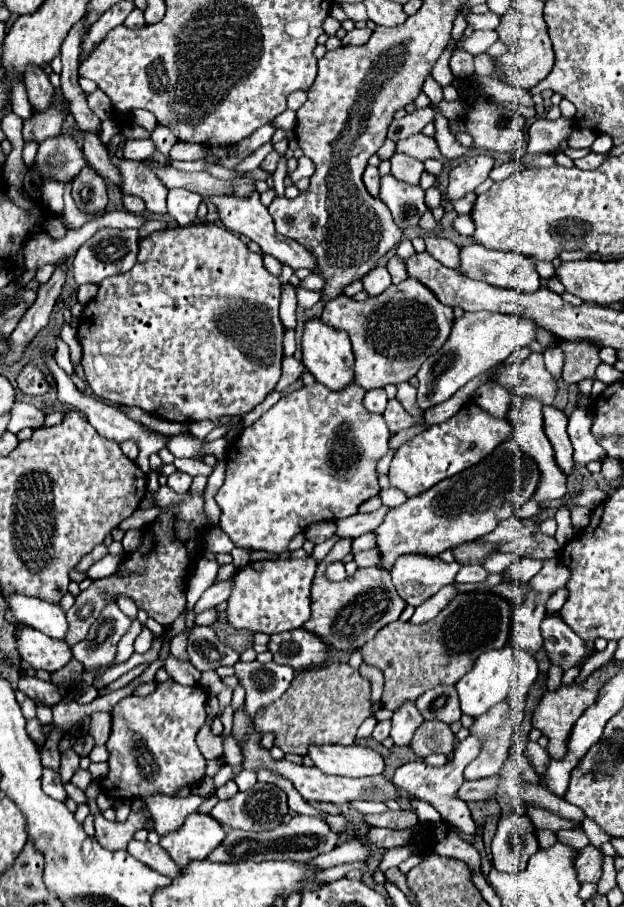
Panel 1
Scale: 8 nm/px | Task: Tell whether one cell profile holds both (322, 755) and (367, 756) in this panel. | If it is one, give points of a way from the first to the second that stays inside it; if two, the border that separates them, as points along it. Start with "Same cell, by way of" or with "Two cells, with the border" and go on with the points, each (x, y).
Same cell, by way of (345, 759)

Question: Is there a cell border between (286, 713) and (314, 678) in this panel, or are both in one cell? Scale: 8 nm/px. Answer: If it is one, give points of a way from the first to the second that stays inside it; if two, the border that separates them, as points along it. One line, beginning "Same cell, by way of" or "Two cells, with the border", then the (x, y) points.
Same cell, by way of (300, 698)

